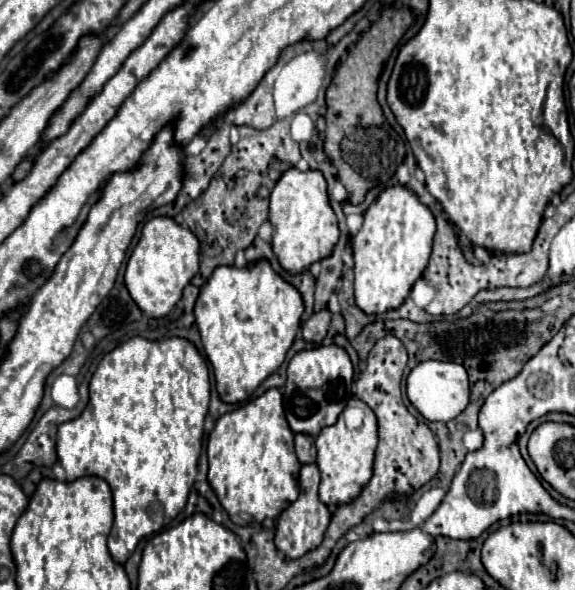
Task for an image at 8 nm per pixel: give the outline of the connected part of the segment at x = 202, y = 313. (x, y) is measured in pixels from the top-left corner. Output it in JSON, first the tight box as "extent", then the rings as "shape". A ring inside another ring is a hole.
{"extent":[195,259,303,403],"shape":[[[267,259],[245,267],[223,265],[213,271],[197,297],[195,323],[225,403],[245,401],[263,379],[279,369],[301,325],[303,309],[301,293],[277,275]]]}

